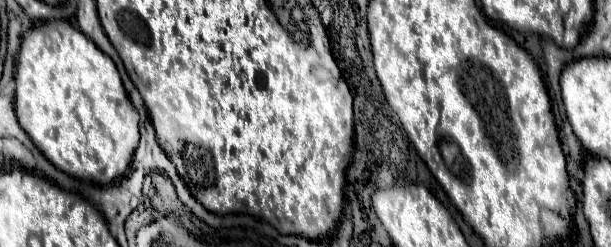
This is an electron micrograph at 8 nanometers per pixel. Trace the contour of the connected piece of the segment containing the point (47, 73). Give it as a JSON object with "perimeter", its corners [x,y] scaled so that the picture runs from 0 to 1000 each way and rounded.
{"perimeter":[[[72,85],[36,150],[36,215],[26,263],[26,474],[33,514],[46,538],[65,619],[101,700],[151,733],[157,749],[180,749],[200,717],[226,587],[226,449],[209,401],[190,263],[167,215],[154,166],[118,109],[111,85]]]}

